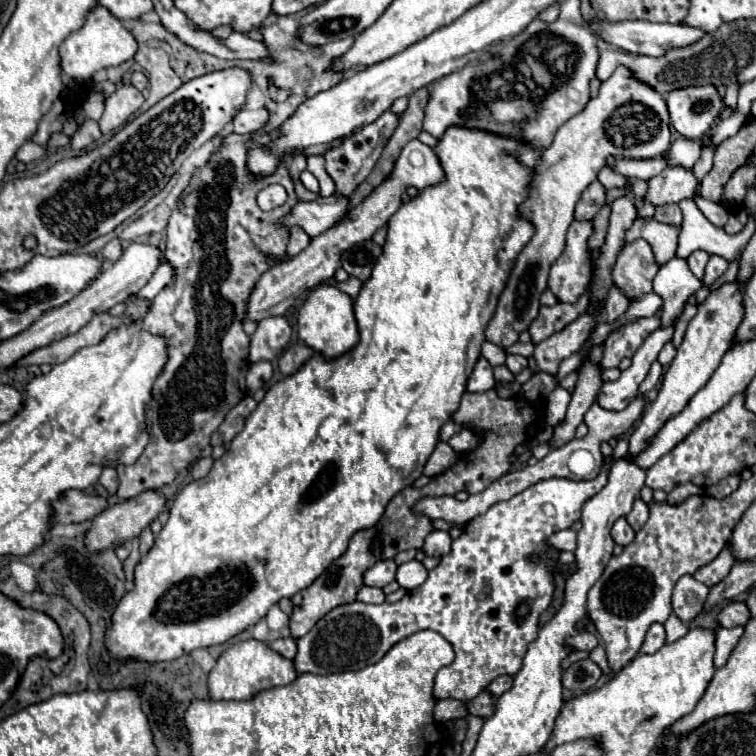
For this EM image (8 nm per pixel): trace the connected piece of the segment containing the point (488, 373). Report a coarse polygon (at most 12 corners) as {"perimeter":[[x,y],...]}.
{"perimeter":[[485,358],[467,380],[469,392],[487,392],[495,386],[493,368]]}

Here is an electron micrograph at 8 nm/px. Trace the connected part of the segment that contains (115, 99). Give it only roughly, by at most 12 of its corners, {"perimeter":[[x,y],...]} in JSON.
{"perimeter":[[119,84],[99,120],[103,134],[119,130],[143,104],[133,84]]}

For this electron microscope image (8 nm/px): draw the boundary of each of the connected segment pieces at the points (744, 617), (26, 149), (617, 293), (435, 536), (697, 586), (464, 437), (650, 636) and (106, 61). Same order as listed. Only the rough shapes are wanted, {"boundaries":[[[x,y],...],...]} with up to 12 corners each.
{"boundaries":[[[743,602],[727,604],[717,622],[723,628],[745,626],[749,610]],[[27,140],[19,152],[19,162],[39,160],[43,146]],[[611,286],[605,300],[607,322],[619,318],[629,306],[629,298]],[[433,530],[423,544],[423,552],[441,558],[451,550],[449,532]],[[689,574],[673,590],[673,612],[691,622],[703,610],[709,588]],[[459,430],[449,438],[457,454],[471,452],[479,438],[471,430]],[[653,624],[641,652],[655,654],[665,644],[663,624]],[[95,6],[59,48],[61,72],[89,82],[135,54],[135,38]]]}

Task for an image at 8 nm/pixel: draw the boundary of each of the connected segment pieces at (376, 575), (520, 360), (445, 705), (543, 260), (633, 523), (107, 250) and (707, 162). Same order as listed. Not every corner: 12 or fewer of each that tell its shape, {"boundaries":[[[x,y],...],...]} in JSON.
{"boundaries":[[[383,560],[363,574],[363,586],[383,588],[395,580],[397,564]],[[507,356],[505,366],[513,374],[527,368],[527,358]],[[437,700],[433,718],[437,722],[465,718],[459,700]],[[627,68],[557,130],[533,170],[519,252],[485,330],[535,320],[581,192],[605,158],[661,156],[665,98]],[[637,498],[627,518],[635,532],[645,526],[649,506]],[[119,240],[109,242],[101,250],[105,262],[121,256]],[[703,148],[693,168],[697,182],[711,170],[713,150]]]}

